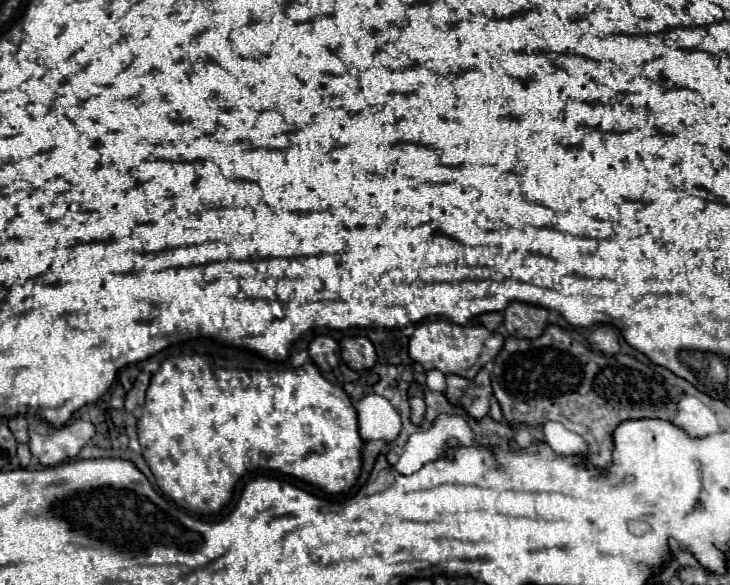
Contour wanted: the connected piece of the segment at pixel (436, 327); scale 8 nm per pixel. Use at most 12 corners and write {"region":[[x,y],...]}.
{"region":[[423,321],[409,355],[473,379],[505,343],[499,331]]}

